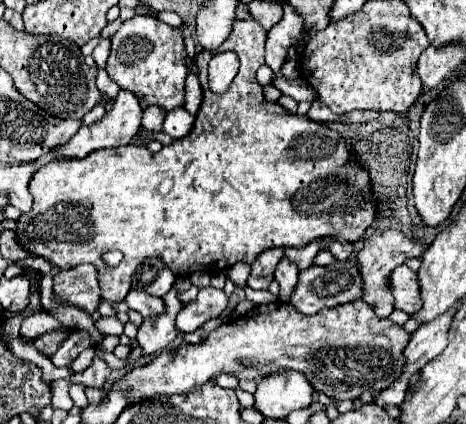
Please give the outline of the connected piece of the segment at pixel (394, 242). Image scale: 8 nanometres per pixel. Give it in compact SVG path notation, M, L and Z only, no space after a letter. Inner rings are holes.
M395 228L375 230L363 242L363 250L357 254L359 274L363 278L363 294L361 294L361 300L367 302L369 306L373 306L373 310L375 310L375 314L379 318L389 318L389 314L393 312L393 298L389 296L389 292L385 292L385 280L387 280L389 272L393 272L393 268L397 268L399 264L403 264L407 258L421 258L421 256L423 256L423 250L417 244L413 244L409 238L405 238Z

